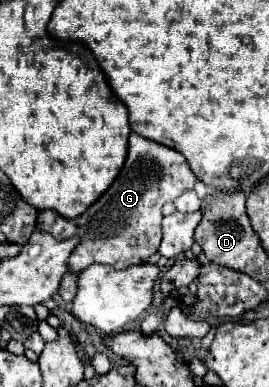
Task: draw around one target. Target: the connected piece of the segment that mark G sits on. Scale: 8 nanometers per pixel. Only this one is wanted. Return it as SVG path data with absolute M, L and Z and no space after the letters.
M131 133L127 161L109 191L105 191L105 195L75 221L65 221L65 217L53 211L39 211L37 227L53 235L57 241L71 237L81 239L67 261L69 273L73 275L79 275L93 263L111 265L115 269L141 265L159 249L163 219L161 207L167 201L175 201L185 191L191 191L195 181L197 179L181 153Z

